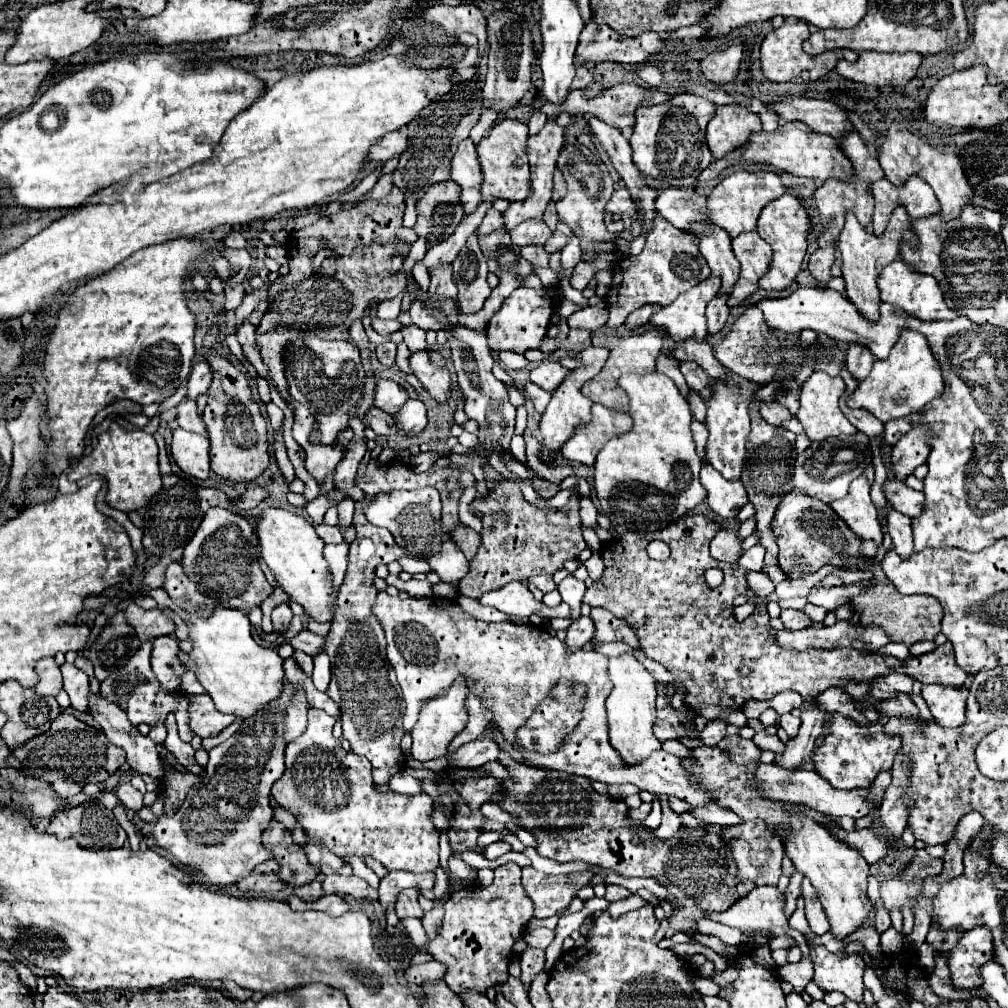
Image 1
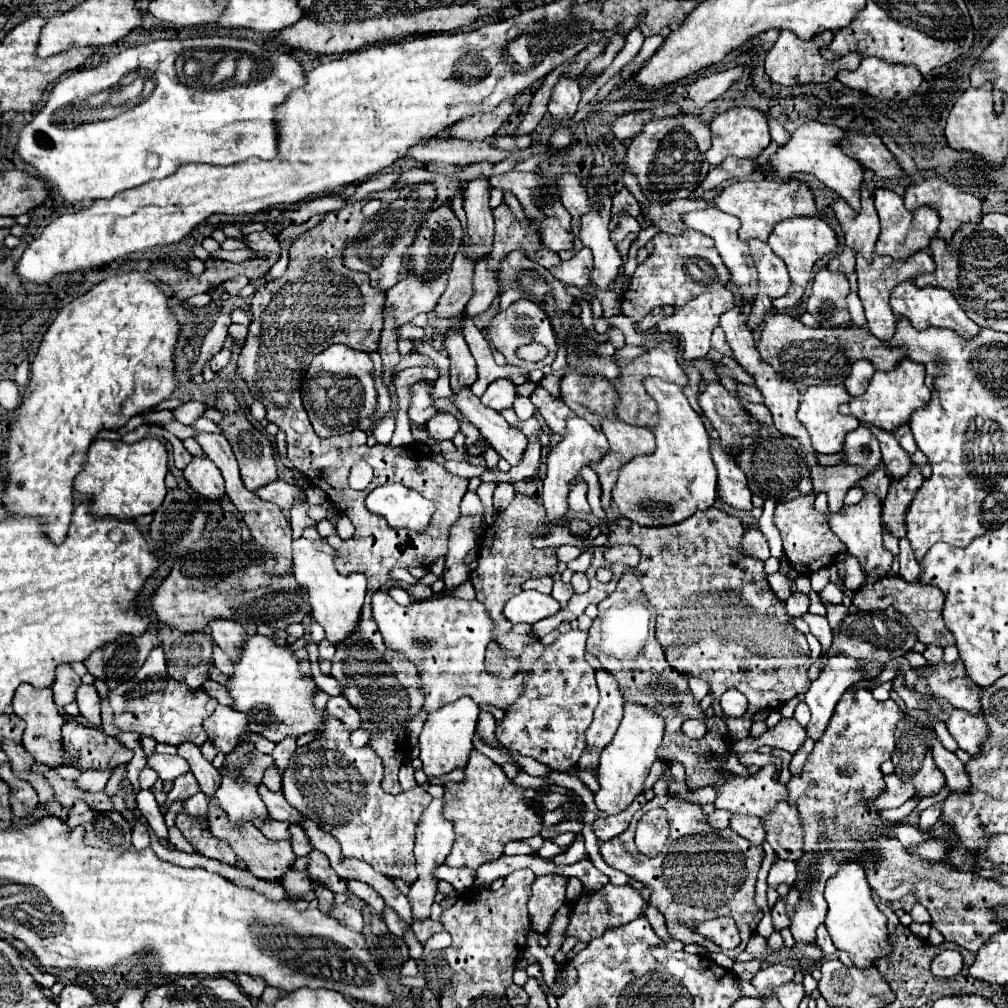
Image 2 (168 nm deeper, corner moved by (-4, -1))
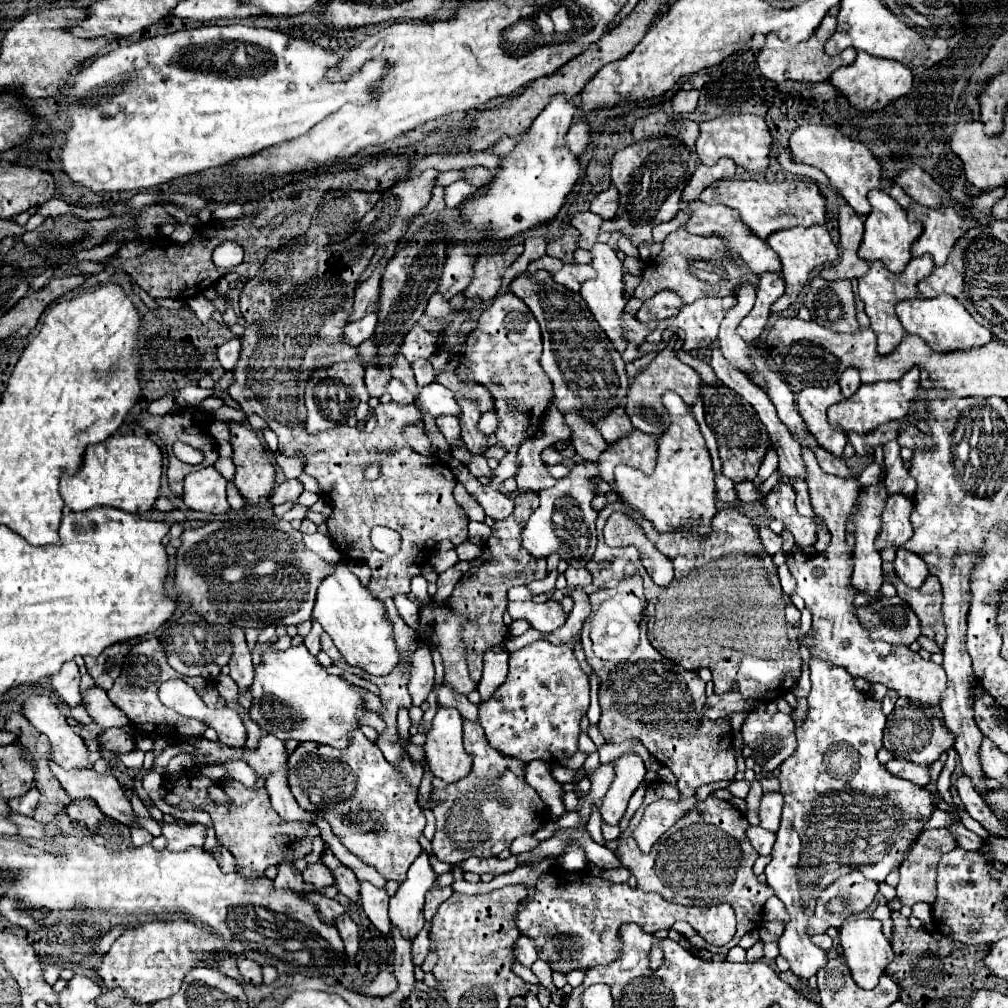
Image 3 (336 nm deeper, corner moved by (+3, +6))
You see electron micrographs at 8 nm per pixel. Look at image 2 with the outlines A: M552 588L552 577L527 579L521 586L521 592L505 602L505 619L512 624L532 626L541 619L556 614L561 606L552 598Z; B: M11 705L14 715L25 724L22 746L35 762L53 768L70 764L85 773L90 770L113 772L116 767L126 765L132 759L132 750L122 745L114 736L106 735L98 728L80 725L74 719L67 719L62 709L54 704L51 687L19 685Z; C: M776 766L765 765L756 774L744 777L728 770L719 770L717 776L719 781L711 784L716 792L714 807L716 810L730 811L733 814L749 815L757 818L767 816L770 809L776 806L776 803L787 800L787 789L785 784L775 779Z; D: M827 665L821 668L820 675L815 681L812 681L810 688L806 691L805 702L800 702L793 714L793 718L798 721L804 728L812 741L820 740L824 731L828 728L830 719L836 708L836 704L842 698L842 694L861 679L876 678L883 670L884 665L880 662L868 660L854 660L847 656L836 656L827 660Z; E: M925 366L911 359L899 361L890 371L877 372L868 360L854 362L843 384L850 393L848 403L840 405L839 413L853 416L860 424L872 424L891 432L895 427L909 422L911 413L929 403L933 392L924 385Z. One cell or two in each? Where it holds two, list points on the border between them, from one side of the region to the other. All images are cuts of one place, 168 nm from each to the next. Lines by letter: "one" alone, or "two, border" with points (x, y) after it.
A: two, border (521, 590), (534, 589), (550, 594)
B: two, border (66, 718), (60, 728), (61, 747), (70, 763)
C: one
D: two, border (805, 701), (810, 711), (810, 718), (805, 727)
E: two, border (876, 372), (871, 377), (864, 392), (851, 398)

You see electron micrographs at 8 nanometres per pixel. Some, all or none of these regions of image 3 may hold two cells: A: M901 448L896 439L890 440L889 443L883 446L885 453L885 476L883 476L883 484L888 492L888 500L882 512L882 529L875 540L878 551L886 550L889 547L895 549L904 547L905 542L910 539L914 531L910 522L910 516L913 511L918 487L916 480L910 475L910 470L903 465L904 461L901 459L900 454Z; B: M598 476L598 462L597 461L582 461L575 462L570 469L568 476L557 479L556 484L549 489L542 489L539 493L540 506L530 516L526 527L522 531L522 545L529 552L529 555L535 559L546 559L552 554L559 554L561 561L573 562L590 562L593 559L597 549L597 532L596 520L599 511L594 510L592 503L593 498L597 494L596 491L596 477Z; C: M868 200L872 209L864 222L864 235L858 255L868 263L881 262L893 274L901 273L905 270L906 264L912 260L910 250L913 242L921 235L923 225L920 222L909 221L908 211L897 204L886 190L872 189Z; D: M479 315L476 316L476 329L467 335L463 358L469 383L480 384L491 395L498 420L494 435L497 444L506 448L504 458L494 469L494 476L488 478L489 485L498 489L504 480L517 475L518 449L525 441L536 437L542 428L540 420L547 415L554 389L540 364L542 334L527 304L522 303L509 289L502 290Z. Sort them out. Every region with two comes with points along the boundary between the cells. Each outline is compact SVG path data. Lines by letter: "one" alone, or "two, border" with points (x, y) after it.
A: two, border (888, 495), (902, 493), (914, 500)
B: one
C: one
D: one

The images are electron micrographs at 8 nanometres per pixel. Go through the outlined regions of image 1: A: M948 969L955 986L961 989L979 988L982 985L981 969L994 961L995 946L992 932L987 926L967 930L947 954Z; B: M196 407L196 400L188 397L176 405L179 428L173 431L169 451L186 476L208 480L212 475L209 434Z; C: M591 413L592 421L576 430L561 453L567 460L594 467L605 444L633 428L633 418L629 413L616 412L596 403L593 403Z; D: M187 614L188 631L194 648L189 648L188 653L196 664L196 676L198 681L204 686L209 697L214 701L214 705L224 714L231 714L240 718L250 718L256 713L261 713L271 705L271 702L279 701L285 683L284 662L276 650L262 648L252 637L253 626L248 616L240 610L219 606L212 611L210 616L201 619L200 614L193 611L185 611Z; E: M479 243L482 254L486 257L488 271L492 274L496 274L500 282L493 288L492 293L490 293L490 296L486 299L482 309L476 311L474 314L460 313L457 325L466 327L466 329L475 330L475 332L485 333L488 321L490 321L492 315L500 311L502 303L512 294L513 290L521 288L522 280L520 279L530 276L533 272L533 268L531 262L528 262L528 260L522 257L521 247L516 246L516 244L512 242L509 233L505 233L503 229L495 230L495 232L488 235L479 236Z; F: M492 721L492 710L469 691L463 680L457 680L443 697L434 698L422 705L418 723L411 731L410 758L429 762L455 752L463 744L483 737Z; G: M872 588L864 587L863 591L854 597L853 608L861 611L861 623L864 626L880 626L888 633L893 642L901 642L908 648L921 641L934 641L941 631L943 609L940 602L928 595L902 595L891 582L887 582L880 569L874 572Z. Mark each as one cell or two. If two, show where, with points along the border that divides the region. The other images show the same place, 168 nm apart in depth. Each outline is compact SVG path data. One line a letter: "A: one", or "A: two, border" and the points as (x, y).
A: one
B: two, border (179, 428), (185, 429), (188, 432), (198, 433), (208, 439)
C: one
D: one
E: one
F: two, border (470, 692), (466, 699), (467, 722), (449, 743), (449, 752)
G: one

